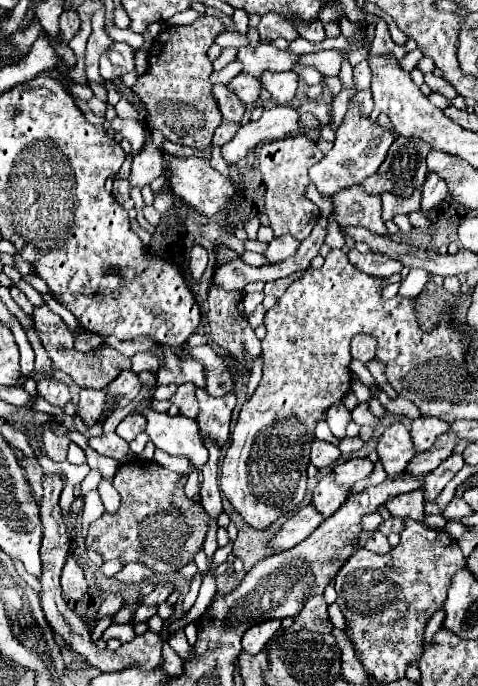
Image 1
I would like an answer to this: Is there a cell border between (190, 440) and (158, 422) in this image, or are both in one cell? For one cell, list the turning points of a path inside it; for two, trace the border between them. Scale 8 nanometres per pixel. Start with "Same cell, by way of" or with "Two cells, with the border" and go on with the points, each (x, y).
Same cell, by way of (174, 435)

